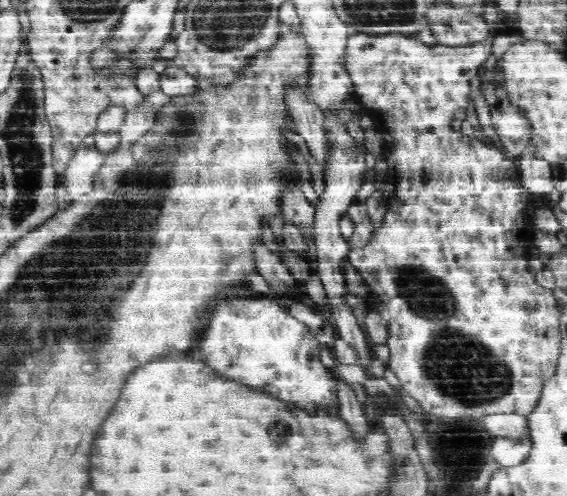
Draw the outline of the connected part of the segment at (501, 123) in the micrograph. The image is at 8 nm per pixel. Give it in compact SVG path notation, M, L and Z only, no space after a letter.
M497 63L492 68L482 67L478 75L480 86L477 88L476 93L482 96L482 100L484 100L486 108L488 108L492 126L494 126L497 135L500 137L500 141L503 143L506 156L515 159L531 145L532 121L530 121L530 118L528 118L522 107L518 107L510 101L508 89L505 88L506 71L504 71L504 67Z

